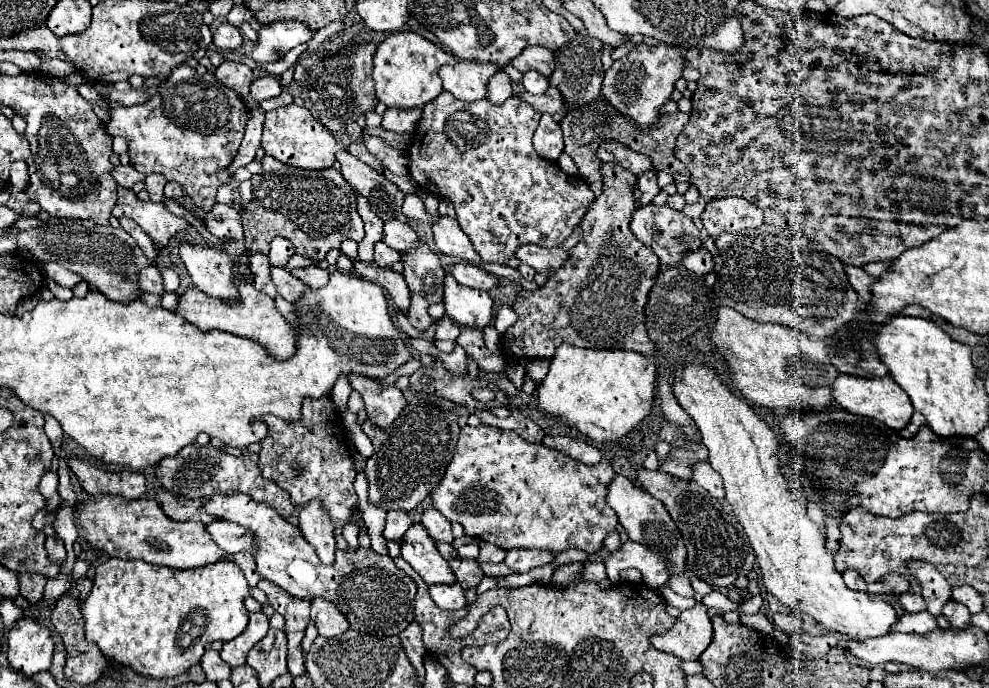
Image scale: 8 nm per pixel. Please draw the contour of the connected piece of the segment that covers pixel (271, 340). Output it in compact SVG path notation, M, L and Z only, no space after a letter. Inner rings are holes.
M243 256L239 266L233 266L235 272L235 284L239 286L239 294L241 294L241 302L225 302L225 300L215 300L205 296L203 292L199 292L197 288L189 288L185 290L185 294L179 300L179 308L177 314L187 318L189 322L193 322L197 328L201 330L221 330L221 332L229 332L229 334L237 334L249 340L255 340L257 344L265 346L267 354L277 358L277 360L285 360L291 358L295 354L297 348L297 336L295 330L289 326L289 322L277 312L275 302L253 288L253 278L249 272L249 260L247 256Z

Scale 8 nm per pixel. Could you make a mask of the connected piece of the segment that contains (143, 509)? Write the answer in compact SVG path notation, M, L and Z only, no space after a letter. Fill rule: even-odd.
M91 496L89 502L79 504L77 512L77 524L81 526L89 548L95 548L105 556L143 560L177 570L193 570L221 560L233 560L233 554L225 554L225 550L221 550L213 538L209 538L203 522L175 522L165 516L153 498L123 500L119 496Z

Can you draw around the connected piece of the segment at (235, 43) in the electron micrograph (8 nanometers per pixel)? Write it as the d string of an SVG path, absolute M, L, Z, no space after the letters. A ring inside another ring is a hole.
M223 22L215 32L213 32L213 44L215 48L219 50L225 50L225 52L231 52L231 50L237 50L241 46L243 38L241 38L241 32L239 28L235 28L233 24L229 22Z

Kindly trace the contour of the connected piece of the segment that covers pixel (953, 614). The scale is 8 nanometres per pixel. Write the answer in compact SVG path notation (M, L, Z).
M949 600L945 604L943 616L951 622L953 628L969 628L971 626L971 614L969 614L969 610L963 604L955 602L955 600Z

